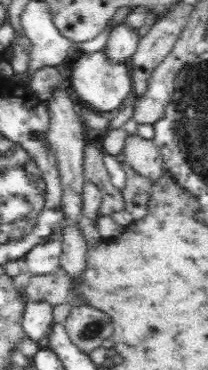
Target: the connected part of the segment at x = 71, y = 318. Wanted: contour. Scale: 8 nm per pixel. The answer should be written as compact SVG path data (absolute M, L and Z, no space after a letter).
M88 304L74 305L65 319L66 332L70 340L85 354L102 346L114 335L114 320L108 312Z

